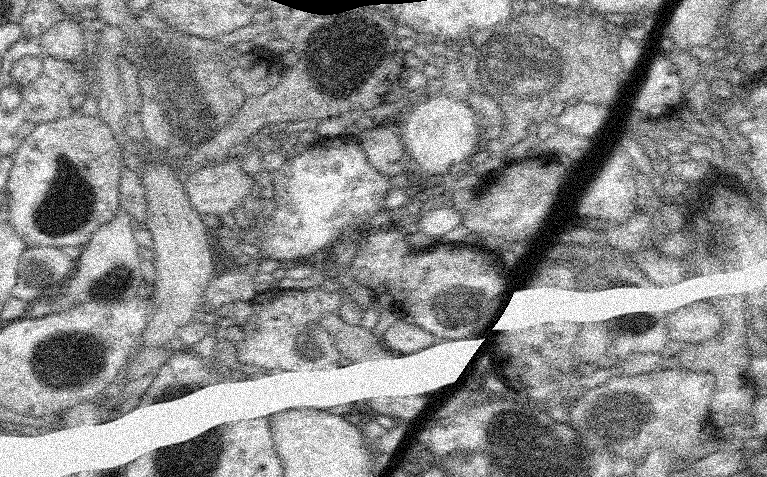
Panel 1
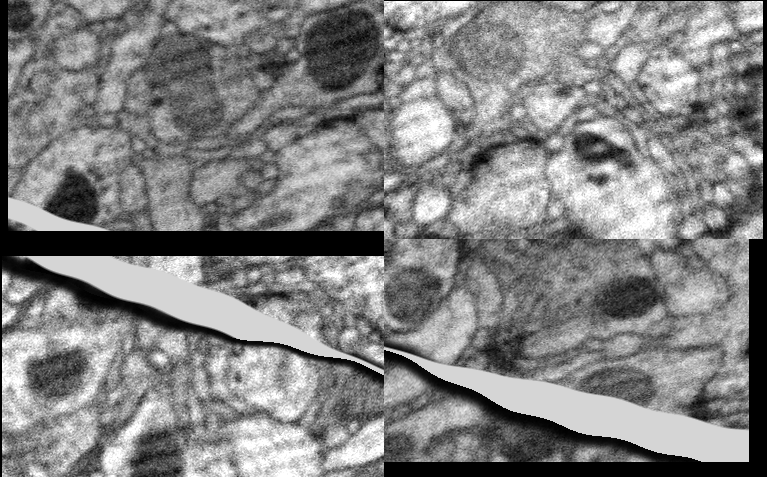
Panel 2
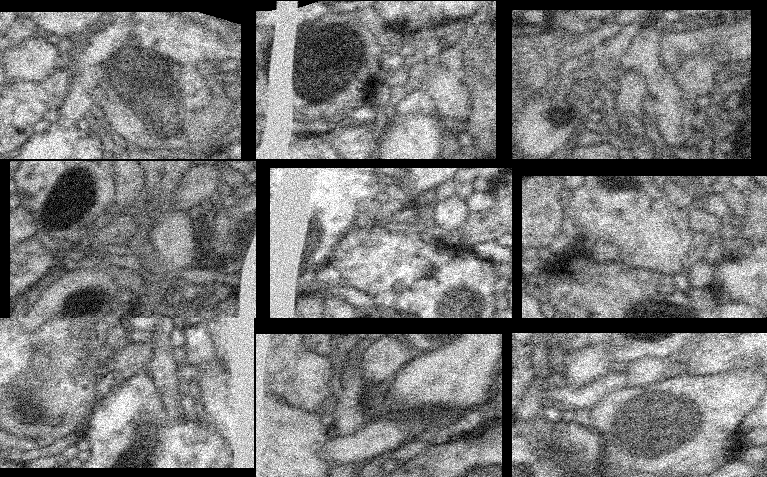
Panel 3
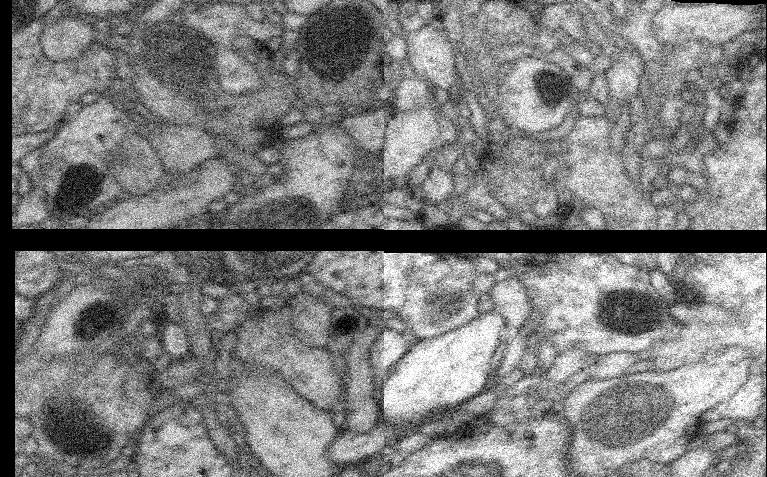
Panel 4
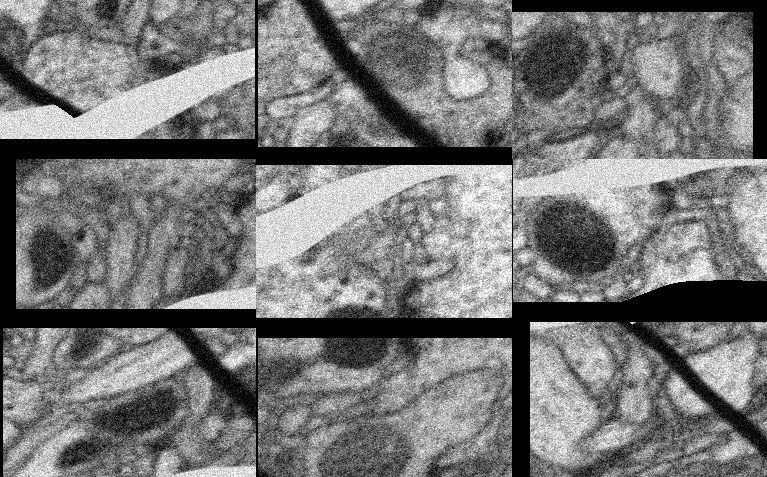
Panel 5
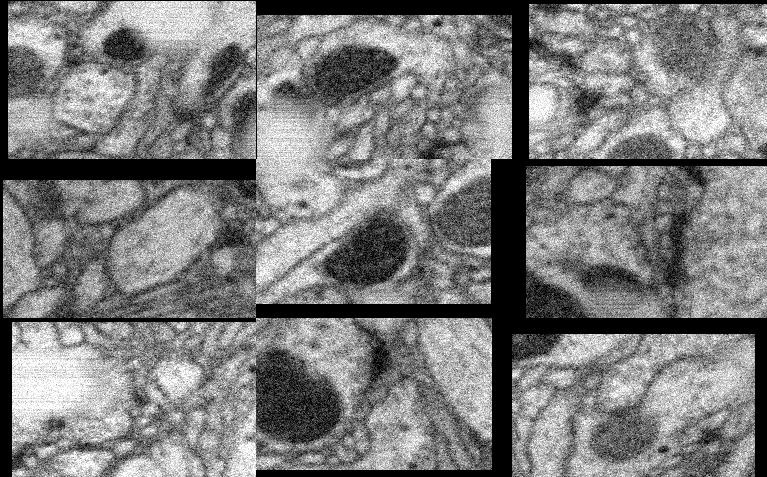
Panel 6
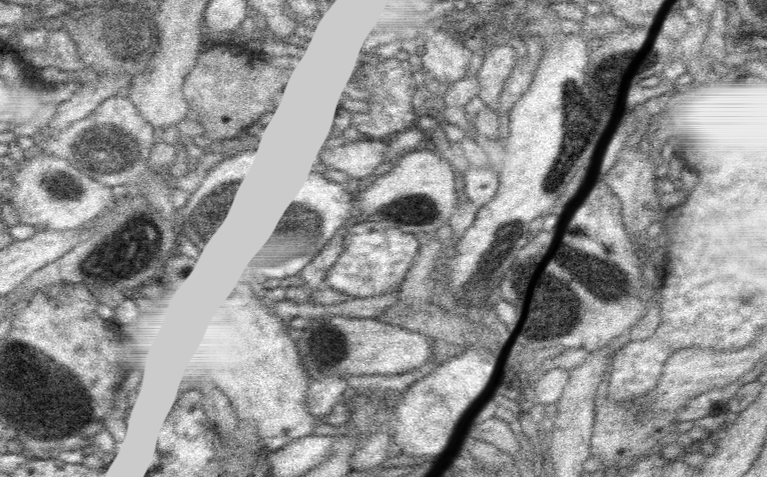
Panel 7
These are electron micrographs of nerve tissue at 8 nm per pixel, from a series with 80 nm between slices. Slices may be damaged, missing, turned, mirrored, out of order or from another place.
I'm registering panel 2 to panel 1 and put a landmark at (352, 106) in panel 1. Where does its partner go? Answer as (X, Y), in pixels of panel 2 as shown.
(351, 93)

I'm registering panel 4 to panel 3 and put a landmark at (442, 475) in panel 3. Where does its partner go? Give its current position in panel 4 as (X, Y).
(433, 471)

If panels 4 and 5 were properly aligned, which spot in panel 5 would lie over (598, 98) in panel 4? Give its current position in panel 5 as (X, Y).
(100, 265)

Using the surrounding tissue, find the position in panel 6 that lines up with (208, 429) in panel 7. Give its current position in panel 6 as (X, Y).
(424, 417)

